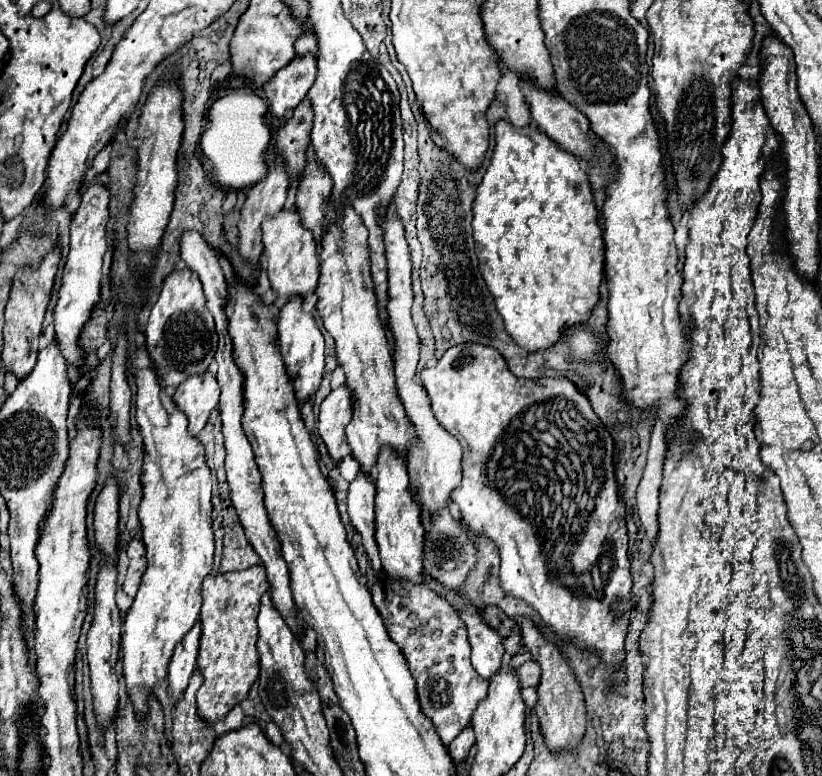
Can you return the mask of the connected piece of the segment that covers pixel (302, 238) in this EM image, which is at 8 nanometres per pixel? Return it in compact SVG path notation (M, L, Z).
M282 208L278 216L270 216L270 220L262 222L262 242L264 242L264 252L268 256L268 278L272 284L272 290L278 292L280 296L306 296L314 294L316 284L318 284L318 258L316 250L318 244L308 228L302 226L300 214L296 208Z

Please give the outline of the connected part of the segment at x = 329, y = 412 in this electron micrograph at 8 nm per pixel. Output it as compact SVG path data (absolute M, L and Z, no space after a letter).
M346 386L328 394L320 406L318 434L326 444L326 450L334 462L344 460L350 454L344 428L352 420L352 394Z

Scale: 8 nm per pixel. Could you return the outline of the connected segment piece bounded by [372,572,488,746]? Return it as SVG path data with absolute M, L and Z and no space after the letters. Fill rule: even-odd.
M386 572L378 574L372 584L374 606L382 614L390 638L400 646L410 674L416 680L422 712L432 720L442 744L448 746L472 720L476 704L488 694L488 680L482 680L470 664L470 642L466 626L454 606L426 584L406 584L406 594L392 590Z

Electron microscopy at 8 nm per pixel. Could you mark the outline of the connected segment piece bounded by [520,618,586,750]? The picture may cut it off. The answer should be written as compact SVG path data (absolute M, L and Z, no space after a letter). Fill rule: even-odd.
M522 618L520 620L520 628L522 628L522 640L526 644L526 648L530 650L532 658L536 662L540 662L542 666L542 680L538 684L538 694L540 700L536 704L536 714L540 718L540 726L542 726L542 734L546 738L546 744L552 750L560 750L560 748L572 748L582 740L582 734L586 730L586 708L584 708L584 694L580 690L578 678L574 676L568 660L560 654L558 646L548 642L546 636L536 628L536 624L530 618Z

